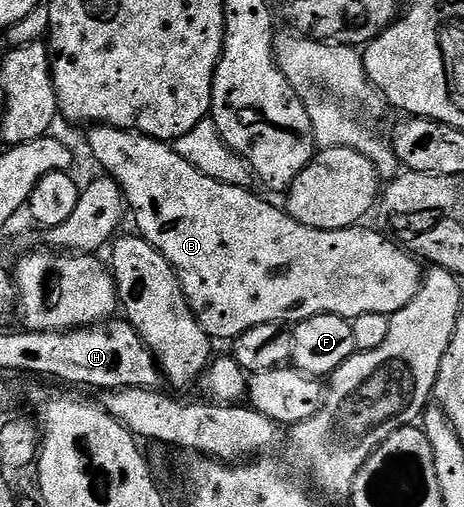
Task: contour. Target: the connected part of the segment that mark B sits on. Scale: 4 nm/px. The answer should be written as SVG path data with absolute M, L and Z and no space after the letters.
M99 124L86 129L87 144L91 147L91 152L95 155L95 160L103 164L102 171L110 176L112 180L119 183L123 190L123 199L126 207L135 215L135 224L138 235L142 236L161 253L164 258L171 263L172 268L179 274L179 281L183 287L183 292L187 295L187 301L199 325L204 328L208 336L216 341L234 341L245 330L249 330L258 324L277 324L280 322L298 322L308 320L311 316L341 316L345 320L356 320L361 314L385 314L392 316L397 310L409 306L417 294L417 290L423 285L425 275L420 261L406 247L398 248L391 240L386 240L379 232L374 232L367 226L356 226L345 230L317 230L297 222L292 216L288 216L282 207L274 208L267 200L262 200L259 196L254 196L247 189L247 186L237 184L224 184L221 180L215 180L212 176L206 176L199 172L197 166L193 166L181 154L177 154L170 143L162 140L155 140L151 136L146 136L140 132L129 132L126 128L113 128L110 124Z

